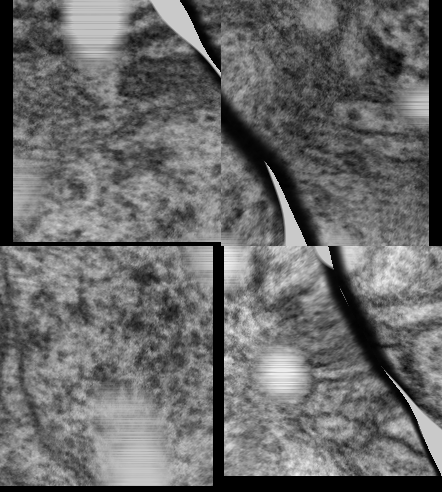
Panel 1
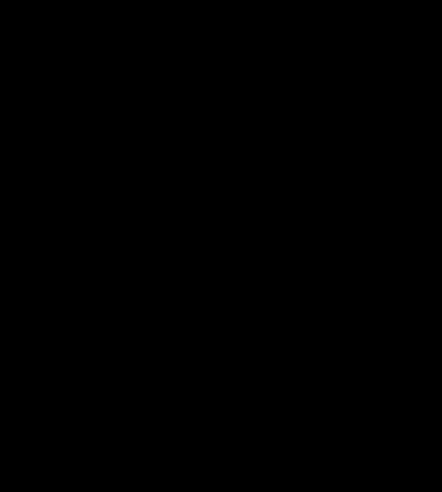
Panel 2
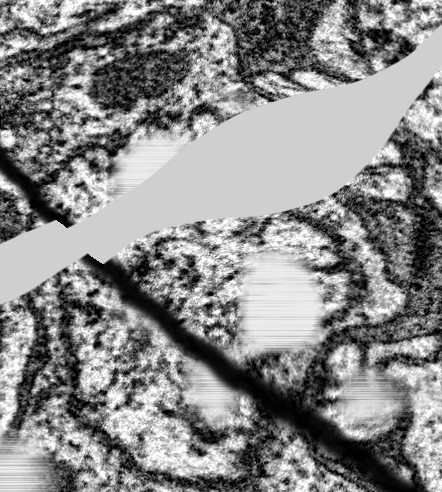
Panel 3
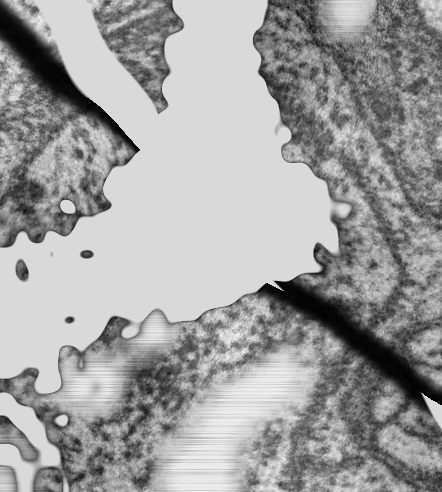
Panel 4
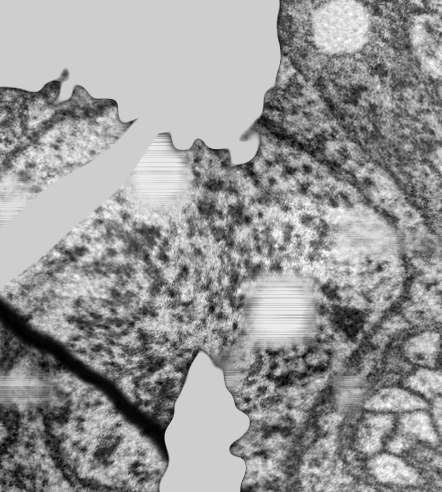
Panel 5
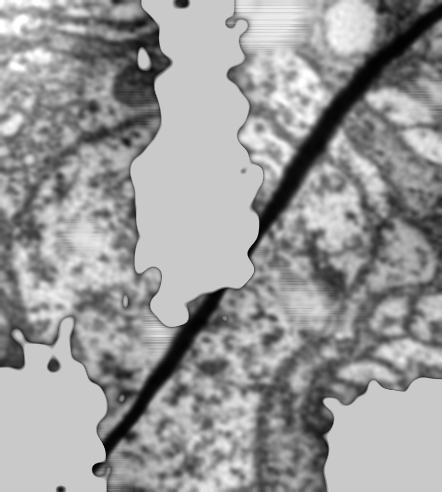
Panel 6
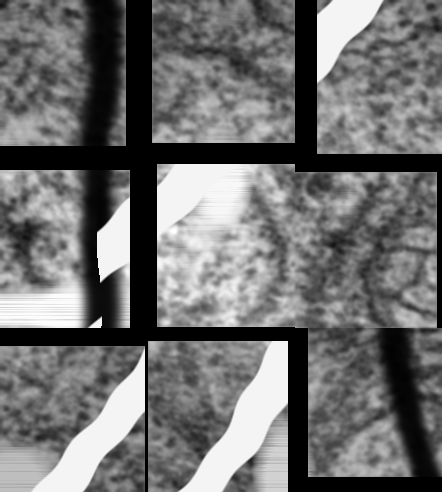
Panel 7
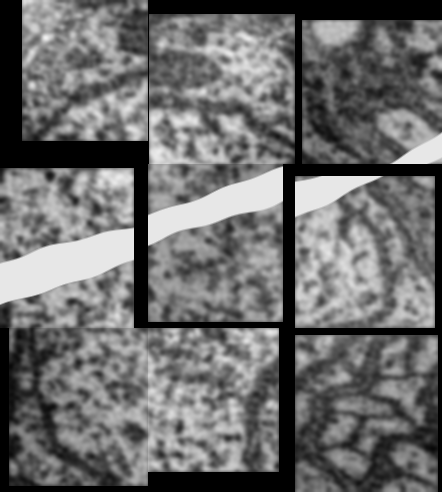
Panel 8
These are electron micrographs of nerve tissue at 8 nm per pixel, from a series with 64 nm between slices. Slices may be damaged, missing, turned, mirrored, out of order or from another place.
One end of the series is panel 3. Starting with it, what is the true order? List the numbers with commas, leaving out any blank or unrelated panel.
3, 1, 8, 6, 5, 4, 7

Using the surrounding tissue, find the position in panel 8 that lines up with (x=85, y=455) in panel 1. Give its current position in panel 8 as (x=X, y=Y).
(x=109, y=458)

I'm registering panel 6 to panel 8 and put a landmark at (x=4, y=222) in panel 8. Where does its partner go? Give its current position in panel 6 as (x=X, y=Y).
(x=36, y=248)

